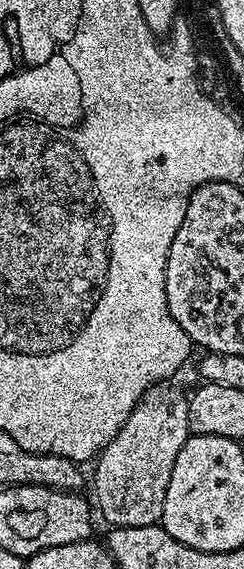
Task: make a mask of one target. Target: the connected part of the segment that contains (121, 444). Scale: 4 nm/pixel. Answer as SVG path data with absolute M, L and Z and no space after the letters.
M165 384L151 387L117 436L96 457L94 501L110 527L141 527L162 521L173 464L191 435L186 397L168 388Z

